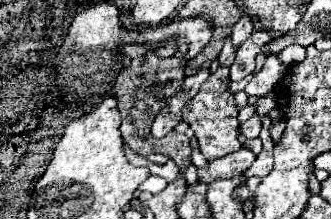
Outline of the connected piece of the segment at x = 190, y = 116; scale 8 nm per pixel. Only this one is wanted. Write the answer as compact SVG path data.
M222 80L218 86L206 84L198 90L198 94L182 108L184 120L190 124L194 130L198 142L200 142L200 152L208 162L214 162L230 152L236 152L242 148L238 142L238 108L234 102L234 94L228 90L228 80Z

